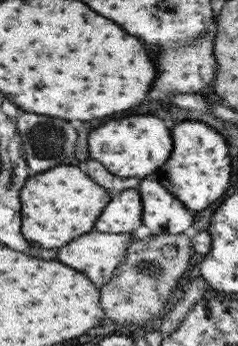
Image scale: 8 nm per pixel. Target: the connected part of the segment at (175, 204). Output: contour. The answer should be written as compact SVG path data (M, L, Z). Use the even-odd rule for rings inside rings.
M157 179L141 180L141 198L144 205L144 223L154 235L184 234L192 225L191 211L186 209L185 202L171 190L166 191Z

